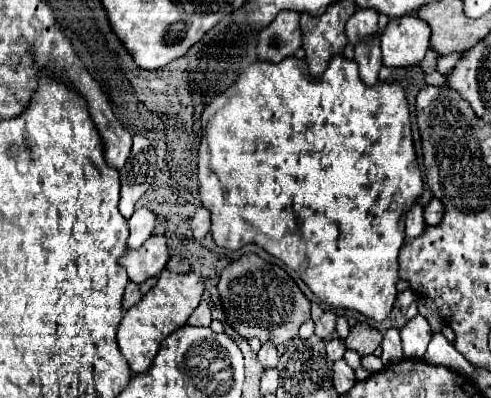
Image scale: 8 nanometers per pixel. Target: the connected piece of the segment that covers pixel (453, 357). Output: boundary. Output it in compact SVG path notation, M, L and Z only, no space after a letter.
M435 333L429 347L427 347L427 353L425 353L425 361L427 363L433 363L433 365L443 365L443 367L449 367L465 377L473 377L475 369L465 357L461 357L457 353L457 349L443 337L443 333Z

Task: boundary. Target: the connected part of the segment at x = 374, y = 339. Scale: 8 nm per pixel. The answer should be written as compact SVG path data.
M357 323L355 327L351 327L345 345L355 349L363 357L363 355L371 355L381 345L381 339L383 335L377 329L369 327L367 323Z

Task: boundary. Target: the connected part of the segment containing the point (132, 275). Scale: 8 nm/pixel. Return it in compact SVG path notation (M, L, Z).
M149 237L139 249L125 249L119 263L127 269L129 281L143 283L149 277L157 277L169 259L165 237Z

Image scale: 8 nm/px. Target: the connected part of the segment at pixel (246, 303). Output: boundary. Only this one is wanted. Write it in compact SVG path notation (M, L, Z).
M255 253L243 255L223 269L219 279L219 295L225 307L227 325L233 327L241 337L259 337L261 343L273 341L275 345L287 345L297 335L301 323L309 319L311 303L289 273L273 263L263 261Z

